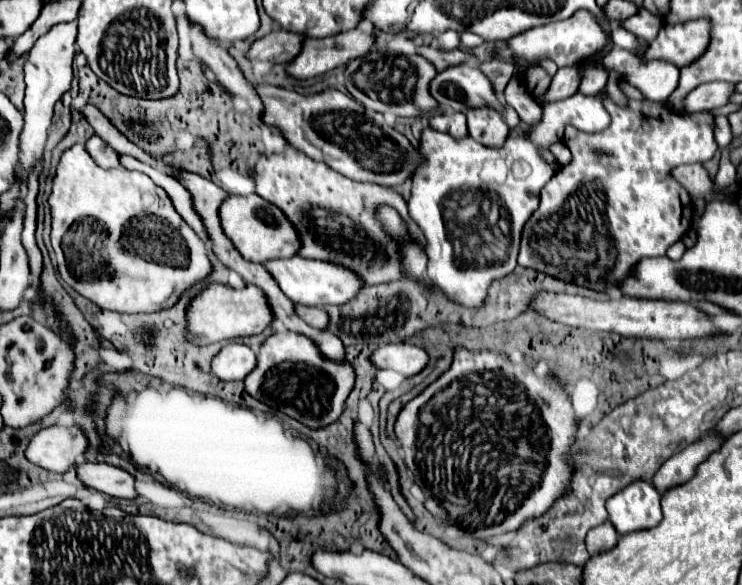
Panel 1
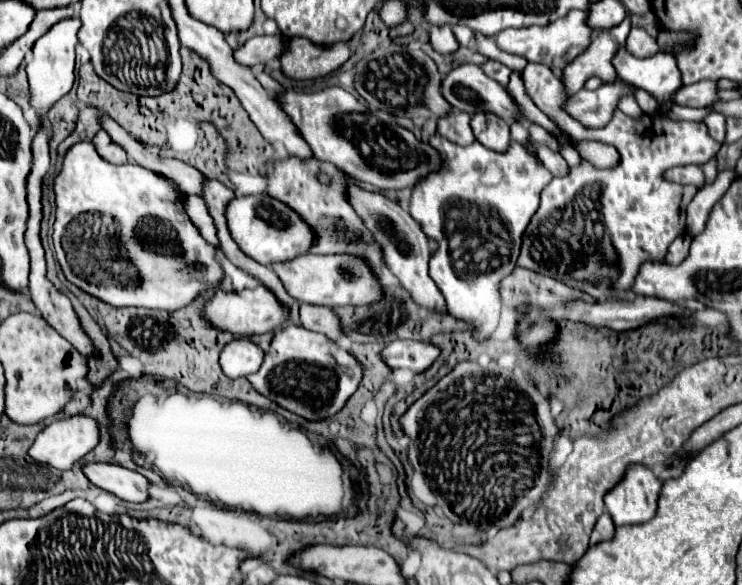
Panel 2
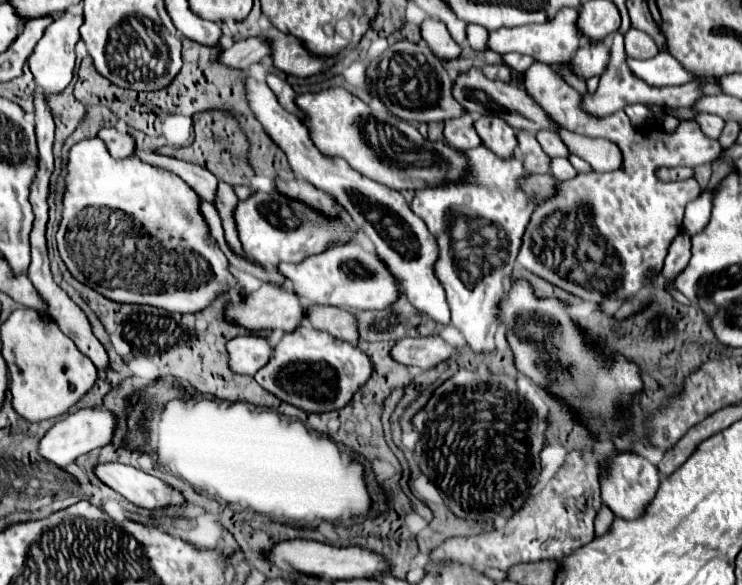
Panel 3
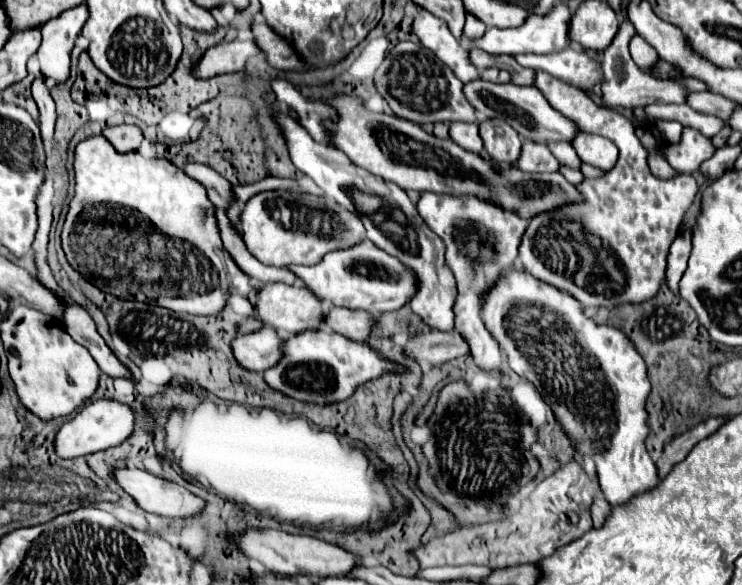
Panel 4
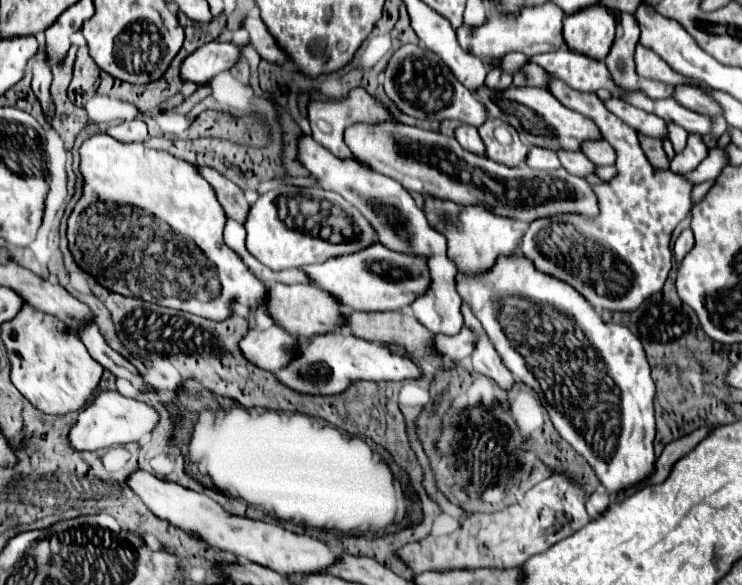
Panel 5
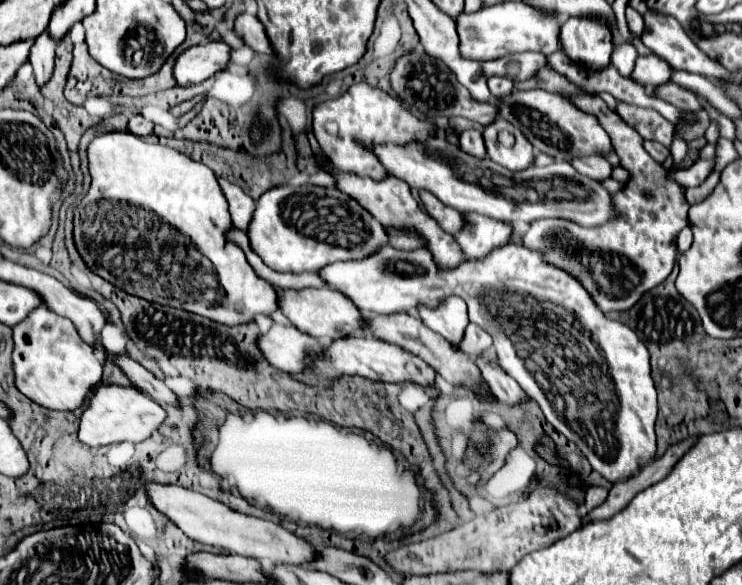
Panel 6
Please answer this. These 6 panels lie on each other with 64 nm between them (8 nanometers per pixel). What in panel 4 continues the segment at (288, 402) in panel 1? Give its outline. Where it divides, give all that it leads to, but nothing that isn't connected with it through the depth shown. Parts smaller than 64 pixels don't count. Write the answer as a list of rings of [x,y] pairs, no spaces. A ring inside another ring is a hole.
[[[330,328],[304,330],[282,344],[282,358],[276,366],[262,372],[264,382],[288,398],[308,404],[334,404],[348,400],[354,390],[390,370],[400,370],[390,360],[382,358],[364,342],[352,342]]]

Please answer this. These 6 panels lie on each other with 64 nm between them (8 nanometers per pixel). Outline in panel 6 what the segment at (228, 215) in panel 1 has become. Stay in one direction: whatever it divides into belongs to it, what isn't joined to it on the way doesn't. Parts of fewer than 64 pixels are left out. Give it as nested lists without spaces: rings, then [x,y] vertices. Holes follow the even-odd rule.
[[[276,186],[260,196],[252,222],[248,226],[250,248],[262,258],[266,266],[276,272],[316,272],[324,264],[334,264],[336,260],[360,260],[368,252],[376,252],[380,244],[386,244],[384,228],[378,220],[372,220],[356,202],[342,200],[342,194],[336,188],[320,186]]]

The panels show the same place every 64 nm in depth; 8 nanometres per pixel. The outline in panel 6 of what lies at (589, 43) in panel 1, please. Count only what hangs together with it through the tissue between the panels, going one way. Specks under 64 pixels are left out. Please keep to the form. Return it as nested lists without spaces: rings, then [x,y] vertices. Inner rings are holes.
[[[508,2],[496,6],[484,6],[476,14],[460,14],[458,20],[460,52],[470,60],[496,60],[510,52],[556,52],[560,44],[560,22],[558,14],[546,8],[536,8],[524,2]],[[538,48],[538,50],[530,50]]]

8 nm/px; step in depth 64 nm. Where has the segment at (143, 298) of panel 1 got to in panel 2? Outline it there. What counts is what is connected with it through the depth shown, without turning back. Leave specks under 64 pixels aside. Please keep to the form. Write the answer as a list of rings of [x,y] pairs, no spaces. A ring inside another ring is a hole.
[[[80,142],[74,144],[64,156],[62,170],[54,178],[54,196],[56,222],[52,240],[56,260],[66,280],[86,294],[112,304],[114,308],[134,306],[148,310],[176,310],[190,304],[200,292],[216,288],[224,276],[222,266],[214,260],[214,248],[204,242],[188,216],[184,216],[184,208],[178,202],[178,192],[172,180],[164,180],[152,170],[136,164],[104,164],[104,160],[96,156],[92,142]],[[80,216],[104,216],[104,220],[112,220],[112,232],[116,232],[116,236],[112,236],[112,252],[116,252],[116,260],[124,260],[124,264],[128,264],[128,280],[96,280],[96,276],[76,276],[76,268],[72,268],[68,252],[64,252],[64,228],[68,228],[72,220],[80,220]],[[132,240],[150,252],[158,252],[158,258],[174,256],[174,264],[134,262]],[[172,286],[176,292],[170,292]]]

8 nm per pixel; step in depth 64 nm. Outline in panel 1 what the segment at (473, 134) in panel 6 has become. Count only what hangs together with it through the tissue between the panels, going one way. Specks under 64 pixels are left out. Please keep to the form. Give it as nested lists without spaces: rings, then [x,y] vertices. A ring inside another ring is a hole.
[[[454,112],[454,114],[436,114],[432,116],[430,120],[430,126],[438,132],[448,132],[450,136],[456,136],[456,138],[464,138],[468,136],[468,130],[466,130],[466,116],[462,112]]]

